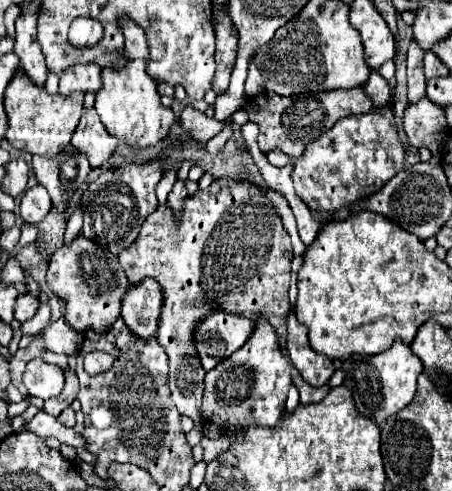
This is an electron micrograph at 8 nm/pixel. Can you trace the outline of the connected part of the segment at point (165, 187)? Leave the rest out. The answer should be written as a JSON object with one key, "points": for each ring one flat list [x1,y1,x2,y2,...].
{"points":[[178,167,166,171,166,177,162,177,162,183,158,183,158,187,156,187,156,195,158,195,160,205,166,203,166,197,172,191,172,185,176,183,176,171,178,171]]}

